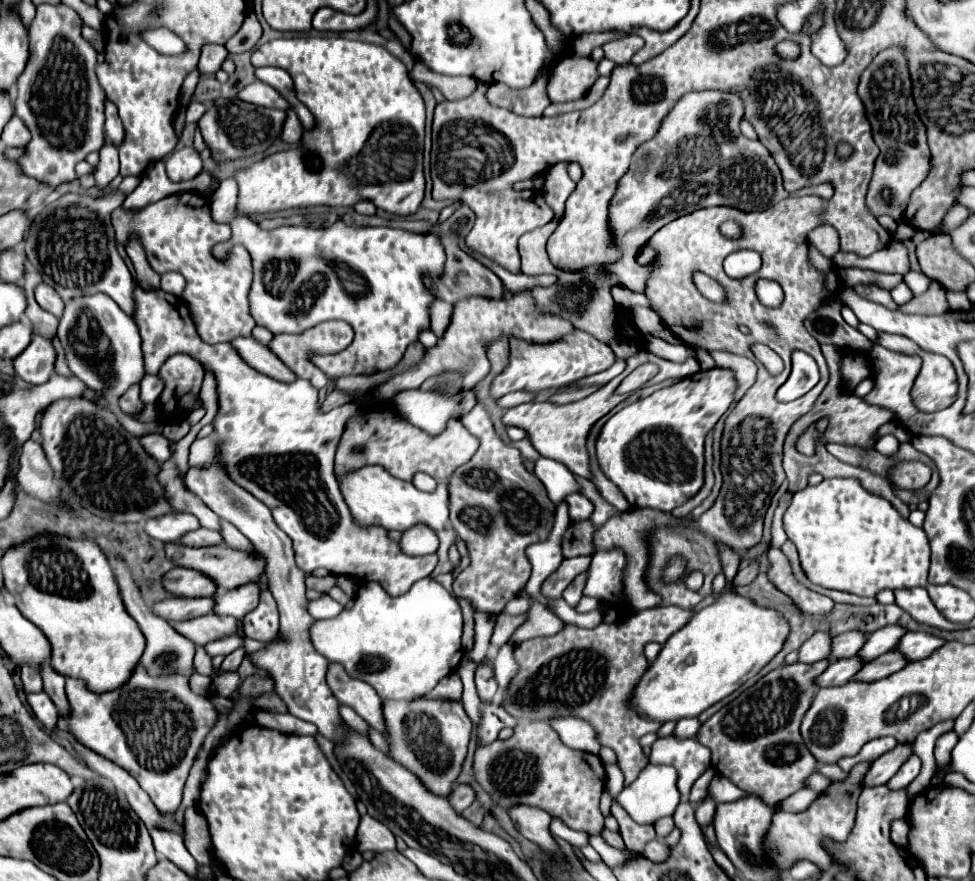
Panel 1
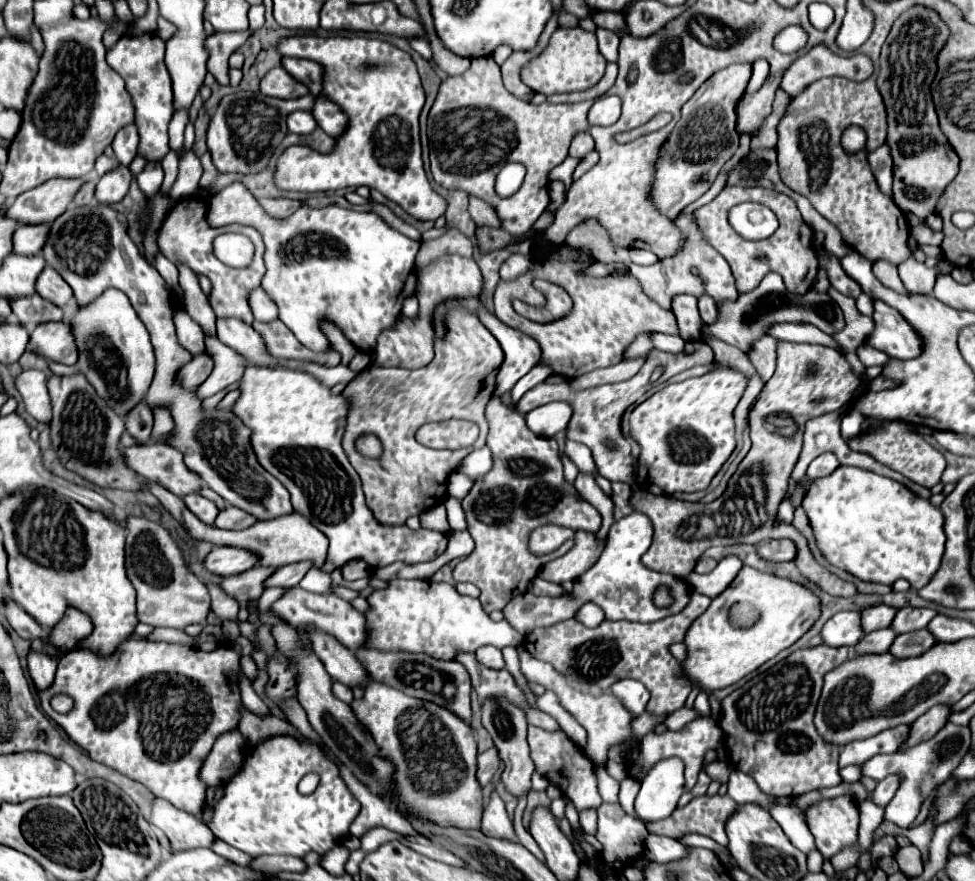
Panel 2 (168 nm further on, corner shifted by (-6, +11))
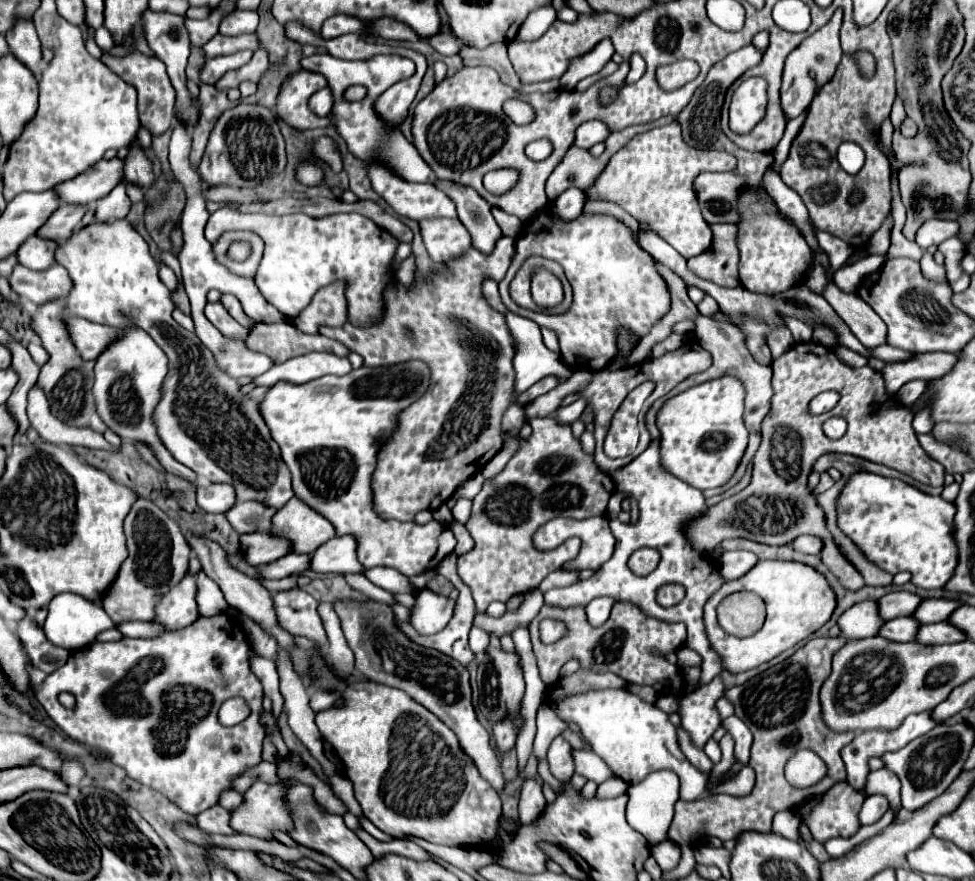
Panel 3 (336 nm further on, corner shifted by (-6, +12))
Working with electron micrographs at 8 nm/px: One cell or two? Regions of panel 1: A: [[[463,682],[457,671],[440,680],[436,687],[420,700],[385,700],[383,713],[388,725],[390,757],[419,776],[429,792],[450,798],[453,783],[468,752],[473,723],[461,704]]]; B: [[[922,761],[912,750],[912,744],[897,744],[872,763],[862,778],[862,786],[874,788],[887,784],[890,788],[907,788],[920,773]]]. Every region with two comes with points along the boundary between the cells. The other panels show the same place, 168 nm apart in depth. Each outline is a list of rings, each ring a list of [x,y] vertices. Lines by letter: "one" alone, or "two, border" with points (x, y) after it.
A: two, border (426, 697), (457, 699), (460, 701)
B: two, border (913, 753), (899, 766), (887, 783)

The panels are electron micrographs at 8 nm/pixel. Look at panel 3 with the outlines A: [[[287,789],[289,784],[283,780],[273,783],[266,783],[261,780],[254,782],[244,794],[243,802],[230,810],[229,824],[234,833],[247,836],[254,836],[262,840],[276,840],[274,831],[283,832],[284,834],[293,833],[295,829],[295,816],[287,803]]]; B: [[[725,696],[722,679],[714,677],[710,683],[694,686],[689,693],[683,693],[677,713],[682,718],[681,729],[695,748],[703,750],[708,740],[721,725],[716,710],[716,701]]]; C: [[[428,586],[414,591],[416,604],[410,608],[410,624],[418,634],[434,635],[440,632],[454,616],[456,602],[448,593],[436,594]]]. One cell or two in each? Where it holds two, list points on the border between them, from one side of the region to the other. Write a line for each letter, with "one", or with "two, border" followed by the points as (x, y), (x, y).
A: one
B: one
C: one

